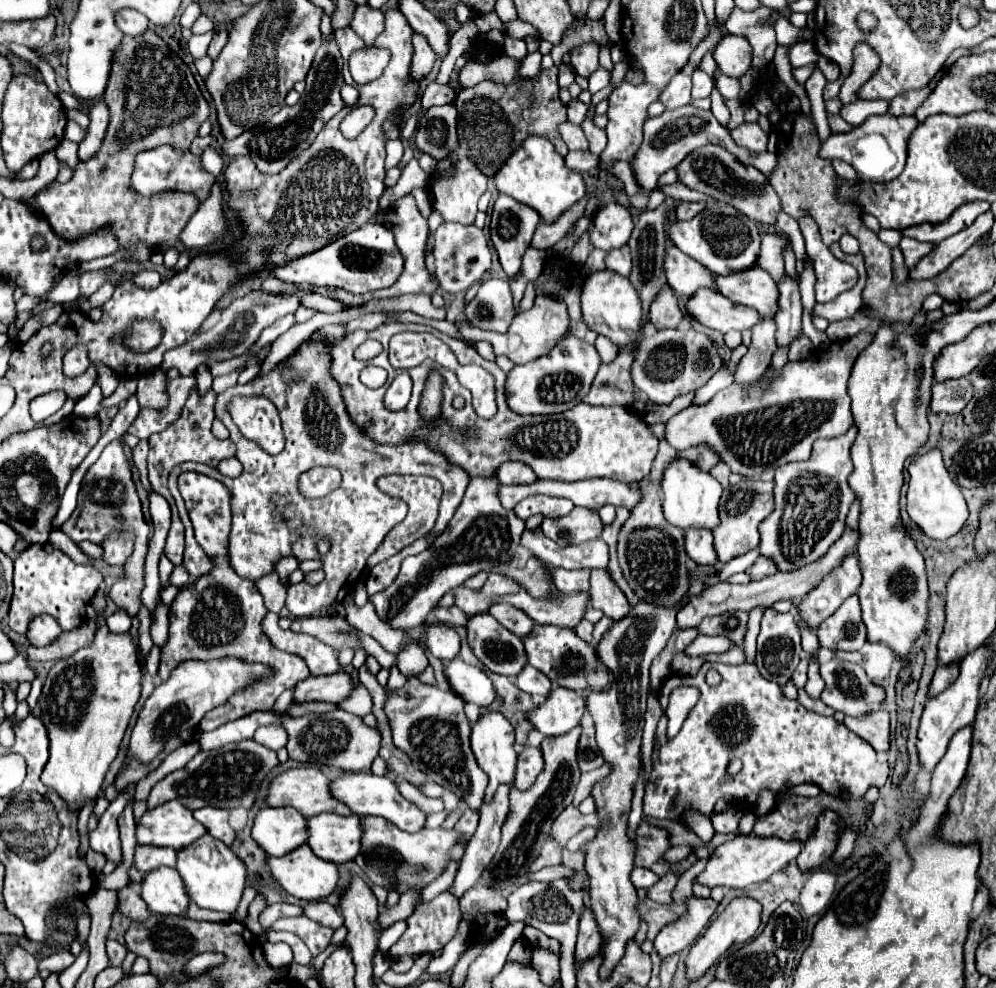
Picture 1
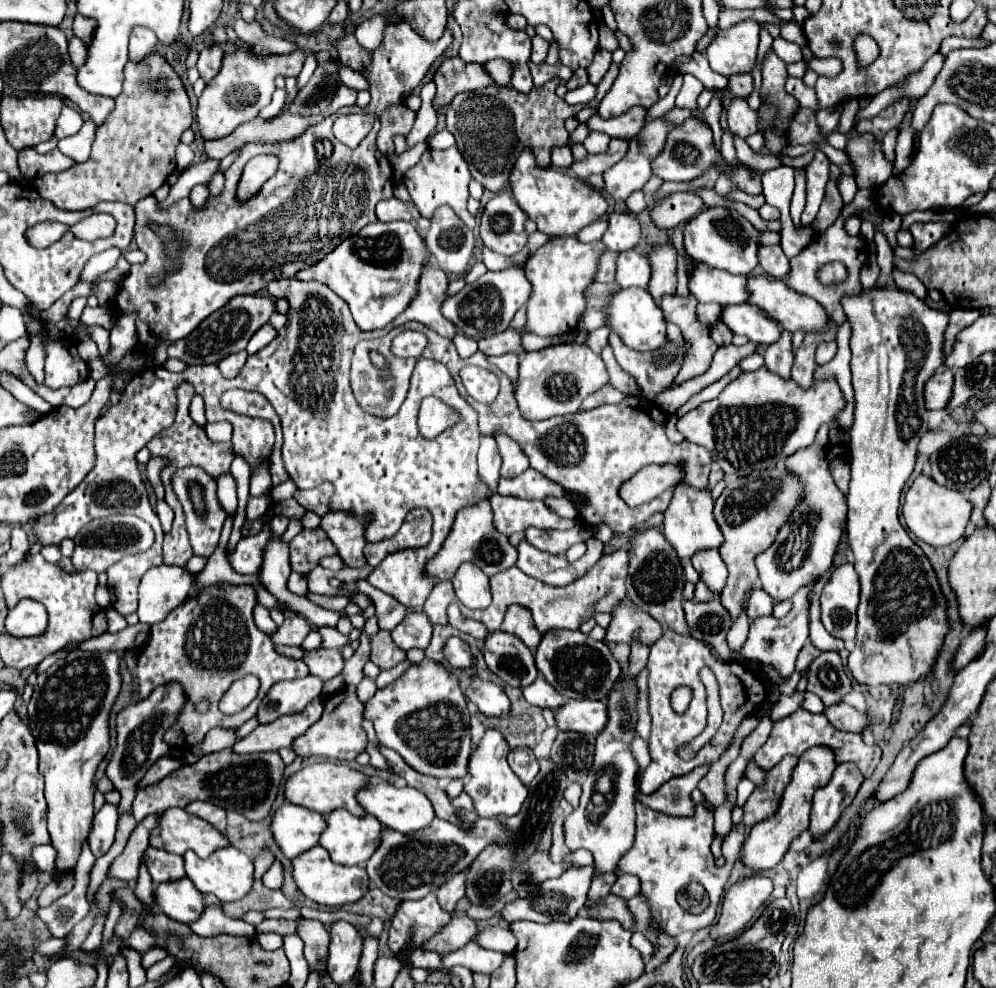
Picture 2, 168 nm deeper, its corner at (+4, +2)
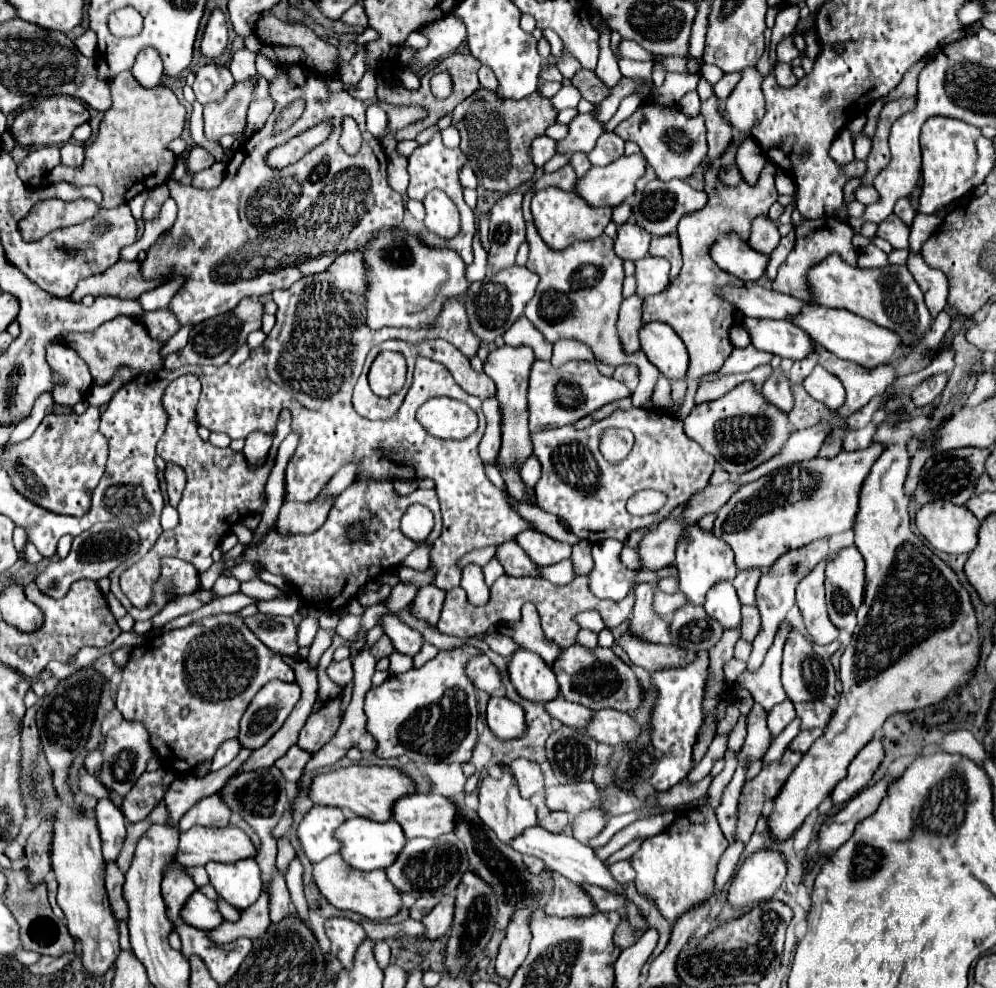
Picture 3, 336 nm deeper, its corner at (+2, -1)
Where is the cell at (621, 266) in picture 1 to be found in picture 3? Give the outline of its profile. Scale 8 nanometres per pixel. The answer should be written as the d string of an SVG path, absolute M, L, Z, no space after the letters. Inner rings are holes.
M644 256L636 262L636 282L638 296L646 298L656 292L664 292L670 284L670 262L666 258Z

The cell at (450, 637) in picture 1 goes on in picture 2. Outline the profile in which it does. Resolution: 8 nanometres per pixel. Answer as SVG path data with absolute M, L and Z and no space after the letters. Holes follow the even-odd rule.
M450 637L444 645L444 657L450 667L454 669L468 669L472 667L472 653L468 645L460 637Z

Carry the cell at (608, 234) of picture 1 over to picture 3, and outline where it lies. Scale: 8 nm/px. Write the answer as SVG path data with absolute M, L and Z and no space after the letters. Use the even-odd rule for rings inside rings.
M626 222L618 228L618 236L614 240L614 250L622 260L640 260L642 256L646 256L650 240L652 240L652 236L644 228L640 228L632 222Z

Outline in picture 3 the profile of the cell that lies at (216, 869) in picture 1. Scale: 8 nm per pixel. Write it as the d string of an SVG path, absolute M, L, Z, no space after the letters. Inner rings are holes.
M254 858L238 860L234 864L208 862L206 872L216 892L224 896L230 904L234 904L238 910L246 910L260 896L262 880L260 868Z

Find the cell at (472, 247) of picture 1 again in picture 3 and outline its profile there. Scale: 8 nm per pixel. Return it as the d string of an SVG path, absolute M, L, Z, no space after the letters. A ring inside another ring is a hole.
M432 190L424 196L422 200L426 208L426 218L424 226L442 236L442 238L452 238L460 230L460 214L454 206L454 202L442 192L442 190Z

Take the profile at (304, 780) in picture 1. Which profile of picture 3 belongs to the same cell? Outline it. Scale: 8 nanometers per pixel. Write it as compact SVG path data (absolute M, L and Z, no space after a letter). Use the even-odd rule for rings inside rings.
M354 764L350 768L340 768L334 772L318 774L312 782L310 798L314 800L314 804L338 806L342 810L354 812L358 816L364 816L376 822L388 822L392 818L392 806L396 804L396 800L400 800L402 796L414 790L416 790L416 784L412 782L412 778L398 768Z

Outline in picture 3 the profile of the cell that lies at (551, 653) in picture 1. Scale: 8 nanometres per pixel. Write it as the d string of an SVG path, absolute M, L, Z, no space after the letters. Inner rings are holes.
M578 644L562 650L560 658L552 666L560 684L560 694L576 704L582 704L590 710L614 708L620 712L634 712L642 700L644 692L638 684L636 674L628 664L624 664L610 648L582 648Z

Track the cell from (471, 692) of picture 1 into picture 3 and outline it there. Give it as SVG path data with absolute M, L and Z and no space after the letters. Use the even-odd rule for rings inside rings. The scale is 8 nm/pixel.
M492 696L486 710L486 720L490 730L500 740L516 740L526 734L526 722L522 706L504 698L504 696Z

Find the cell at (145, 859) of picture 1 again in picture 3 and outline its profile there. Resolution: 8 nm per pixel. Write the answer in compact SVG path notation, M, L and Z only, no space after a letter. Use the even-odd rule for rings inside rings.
M172 864L166 872L164 872L164 880L162 880L162 896L166 902L166 914L168 920L174 924L178 924L180 912L186 904L186 900L192 896L192 892L196 890L196 884L192 882L192 878L182 870L182 866Z

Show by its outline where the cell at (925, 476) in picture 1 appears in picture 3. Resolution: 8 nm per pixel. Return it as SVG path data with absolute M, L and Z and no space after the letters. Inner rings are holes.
M926 504L916 512L916 526L936 550L946 554L970 554L978 544L980 522L966 506Z

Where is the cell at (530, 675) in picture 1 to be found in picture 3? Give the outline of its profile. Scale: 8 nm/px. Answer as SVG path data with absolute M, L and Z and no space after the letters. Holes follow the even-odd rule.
M562 696L546 702L544 708L552 718L560 720L566 726L574 726L574 728L580 728L580 730L584 730L592 720L592 712L588 708L582 708L580 704L568 702Z

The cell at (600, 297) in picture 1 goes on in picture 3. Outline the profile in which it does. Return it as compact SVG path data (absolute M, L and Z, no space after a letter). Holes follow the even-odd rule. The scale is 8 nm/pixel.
M644 324L640 344L648 360L670 380L684 380L688 370L688 352L680 336L668 324Z

